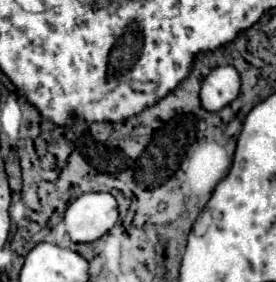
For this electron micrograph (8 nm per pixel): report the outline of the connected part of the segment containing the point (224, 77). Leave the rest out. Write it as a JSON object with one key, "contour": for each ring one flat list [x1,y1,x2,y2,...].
{"contour":[[232,66,212,68,210,74,202,80,200,102,206,110,216,112,230,104,240,92,240,76]]}

